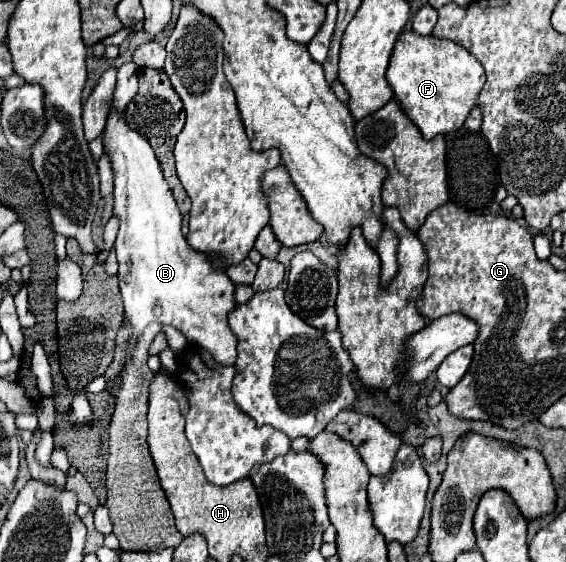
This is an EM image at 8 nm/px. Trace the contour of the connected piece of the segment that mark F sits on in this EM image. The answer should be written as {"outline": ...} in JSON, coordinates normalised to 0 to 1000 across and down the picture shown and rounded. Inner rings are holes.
{"outline":[[[712,57],[687,107],[684,146],[719,206],[737,221],[747,246],[758,249],[772,238],[807,235],[818,224],[857,149],[857,125],[825,85],[797,71]]]}

